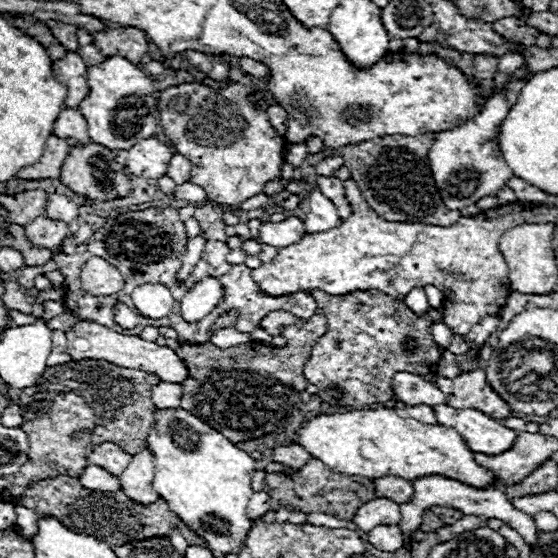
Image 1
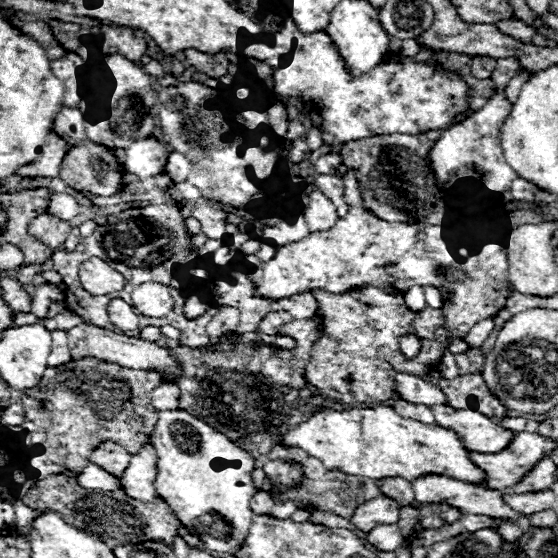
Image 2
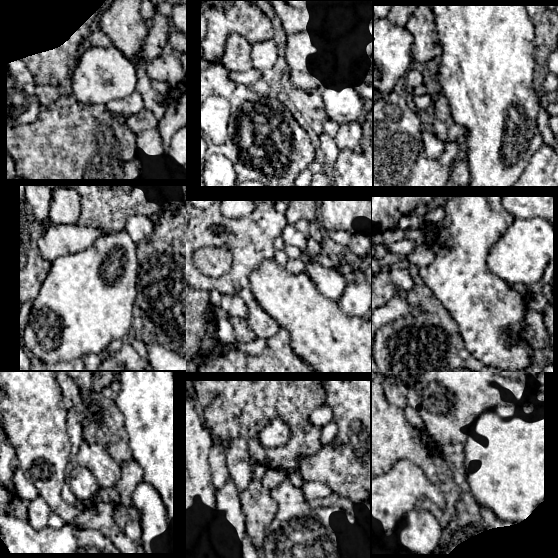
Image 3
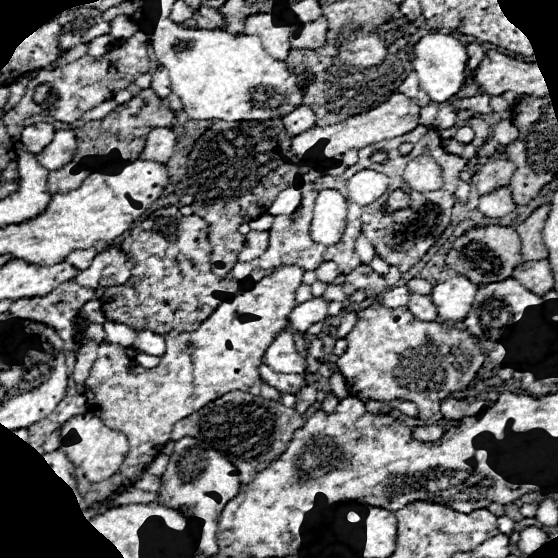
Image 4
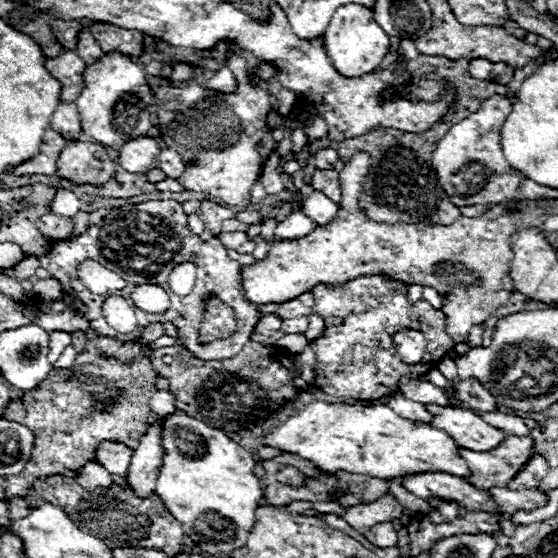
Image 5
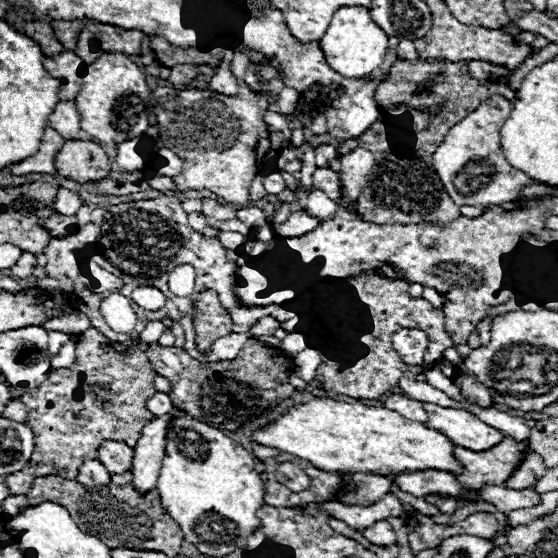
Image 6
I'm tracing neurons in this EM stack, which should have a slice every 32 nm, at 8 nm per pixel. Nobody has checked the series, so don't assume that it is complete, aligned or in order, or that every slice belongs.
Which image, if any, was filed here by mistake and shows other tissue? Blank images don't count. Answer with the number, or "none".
none

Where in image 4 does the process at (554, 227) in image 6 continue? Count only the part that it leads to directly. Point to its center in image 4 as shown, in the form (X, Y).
(100, 452)

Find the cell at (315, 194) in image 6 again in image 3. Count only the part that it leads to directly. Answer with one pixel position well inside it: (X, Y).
(358, 298)

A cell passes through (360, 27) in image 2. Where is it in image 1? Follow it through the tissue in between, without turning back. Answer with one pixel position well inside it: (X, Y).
(357, 25)

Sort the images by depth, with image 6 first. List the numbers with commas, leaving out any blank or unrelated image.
6, 5, 3, 2, 1, 4

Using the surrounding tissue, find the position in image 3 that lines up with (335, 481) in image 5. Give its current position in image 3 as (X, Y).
(110, 414)

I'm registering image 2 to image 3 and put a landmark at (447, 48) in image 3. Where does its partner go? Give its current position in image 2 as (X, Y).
(142, 25)

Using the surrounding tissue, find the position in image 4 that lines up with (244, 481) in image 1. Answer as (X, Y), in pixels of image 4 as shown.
(186, 96)

